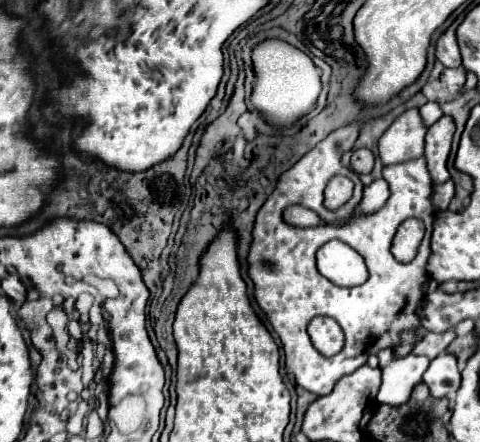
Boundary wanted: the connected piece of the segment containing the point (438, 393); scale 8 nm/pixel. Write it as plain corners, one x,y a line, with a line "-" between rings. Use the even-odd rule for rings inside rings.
441,353
431,361
423,375
433,397
453,397
461,385
461,373
457,367
457,357
451,353

